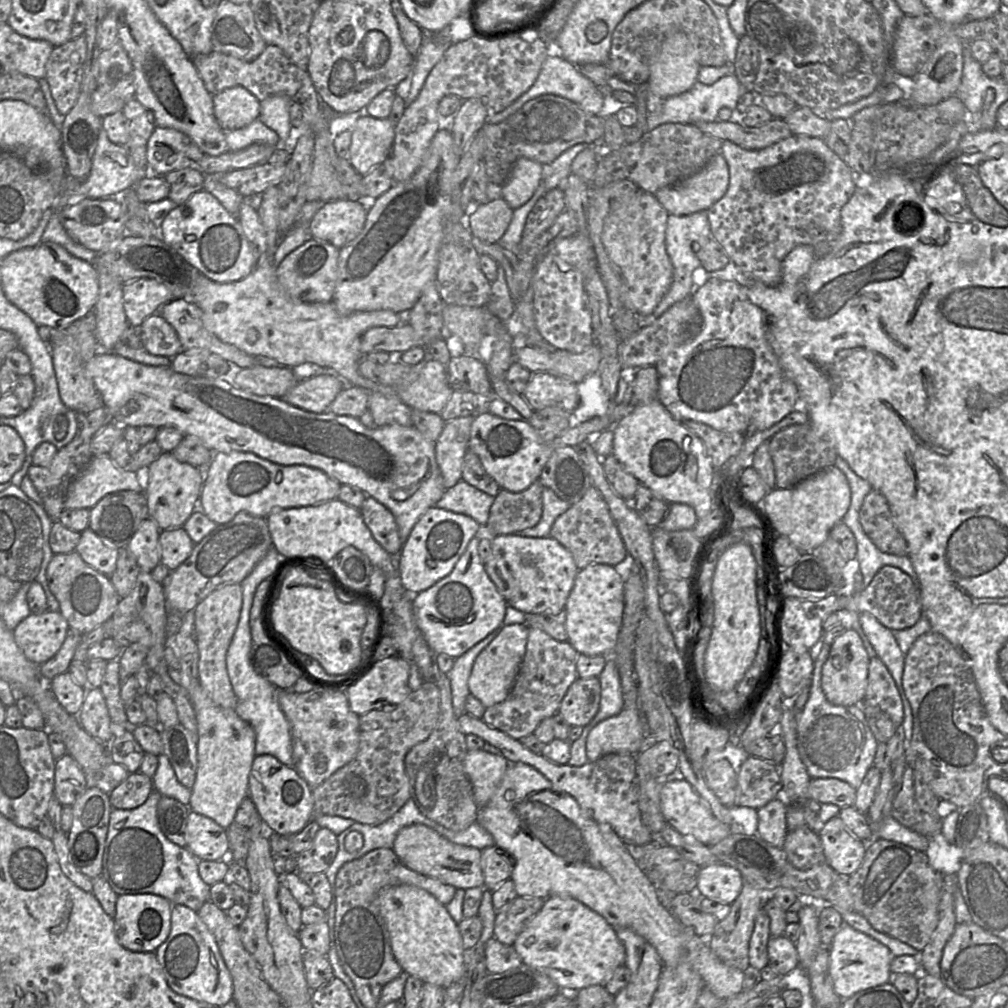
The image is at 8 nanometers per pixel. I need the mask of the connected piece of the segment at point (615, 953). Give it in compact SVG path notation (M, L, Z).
M549 897L512 946L524 965L547 975L561 991L605 985L614 971L624 966L626 951L615 929L604 917L568 897Z

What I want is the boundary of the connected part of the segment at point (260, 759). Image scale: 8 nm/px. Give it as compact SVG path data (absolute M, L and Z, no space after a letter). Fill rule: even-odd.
M272 755L255 756L249 774L248 797L269 832L291 838L312 820L311 789L293 766L282 764Z

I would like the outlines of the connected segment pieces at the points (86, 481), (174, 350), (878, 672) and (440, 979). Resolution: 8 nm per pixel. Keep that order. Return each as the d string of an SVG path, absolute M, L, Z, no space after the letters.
M109 455L94 456L69 485L64 509L91 509L101 498L117 491L144 493L142 476L117 467Z
M158 313L143 321L139 327L139 338L145 350L155 356L174 358L182 352L176 331Z
M877 656L869 660L867 688L862 704L879 708L895 725L901 726L904 718L901 697L890 672Z
M411 885L388 886L378 894L392 953L403 972L423 983L448 988L465 975L464 948L458 924L446 906L427 891Z

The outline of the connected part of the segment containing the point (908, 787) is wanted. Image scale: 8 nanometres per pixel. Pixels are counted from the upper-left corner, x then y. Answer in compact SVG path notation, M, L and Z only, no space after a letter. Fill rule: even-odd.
M909 766L905 768L901 789L893 800L891 816L903 826L927 838L941 833L943 819L923 813L916 803L913 769Z

